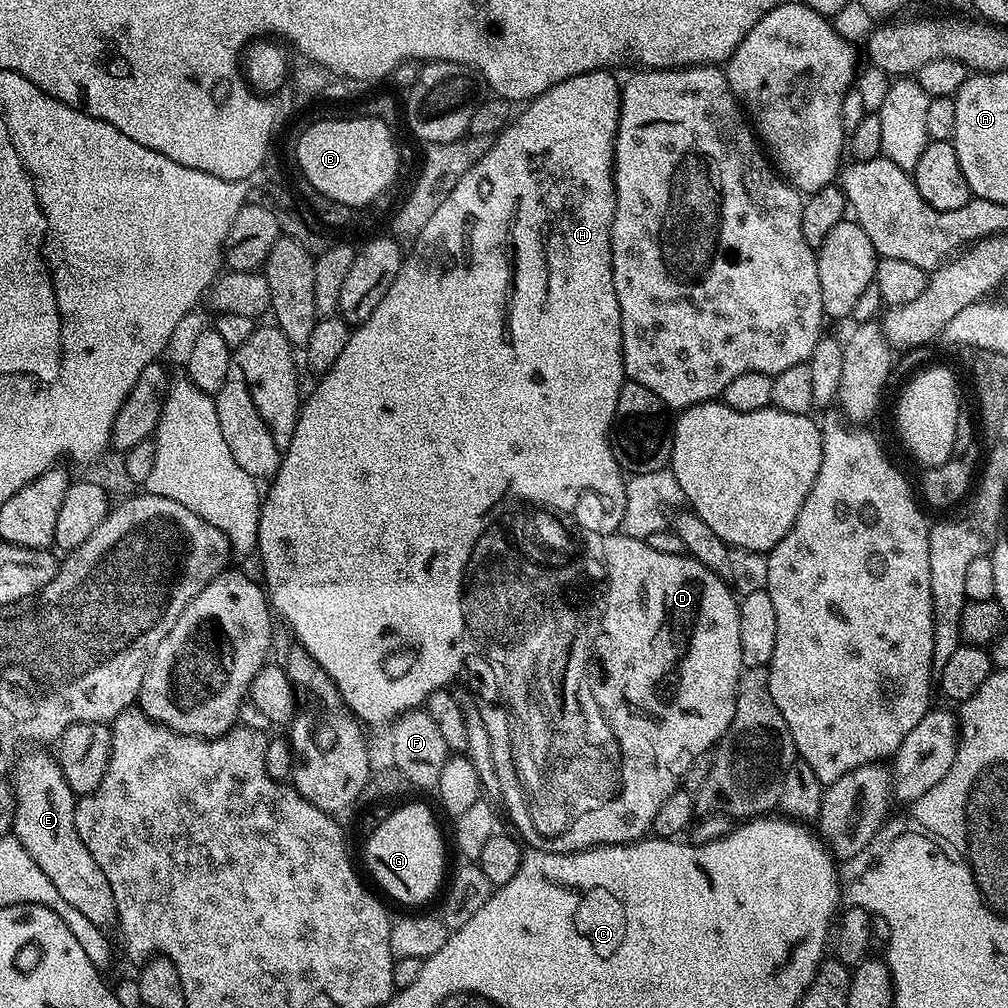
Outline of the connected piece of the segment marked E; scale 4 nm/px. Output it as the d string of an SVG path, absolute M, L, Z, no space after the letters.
M44 750L32 751L21 755L10 776L12 791L16 793L12 832L16 840L26 846L34 862L38 862L42 874L54 882L58 894L62 894L62 898L66 898L74 910L86 914L94 926L111 929L110 926L116 924L114 890L110 890L110 882L106 882L102 866L94 862L94 854L86 850L86 842L78 838L77 797L70 790L55 755L48 753L47 756Z

